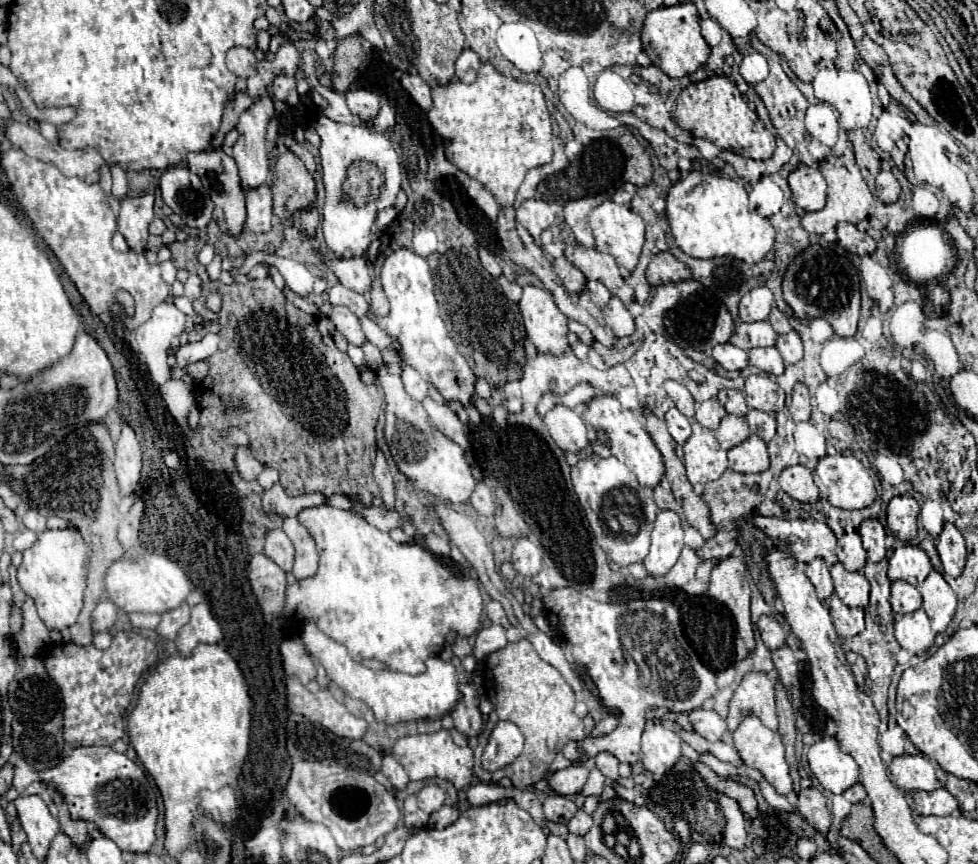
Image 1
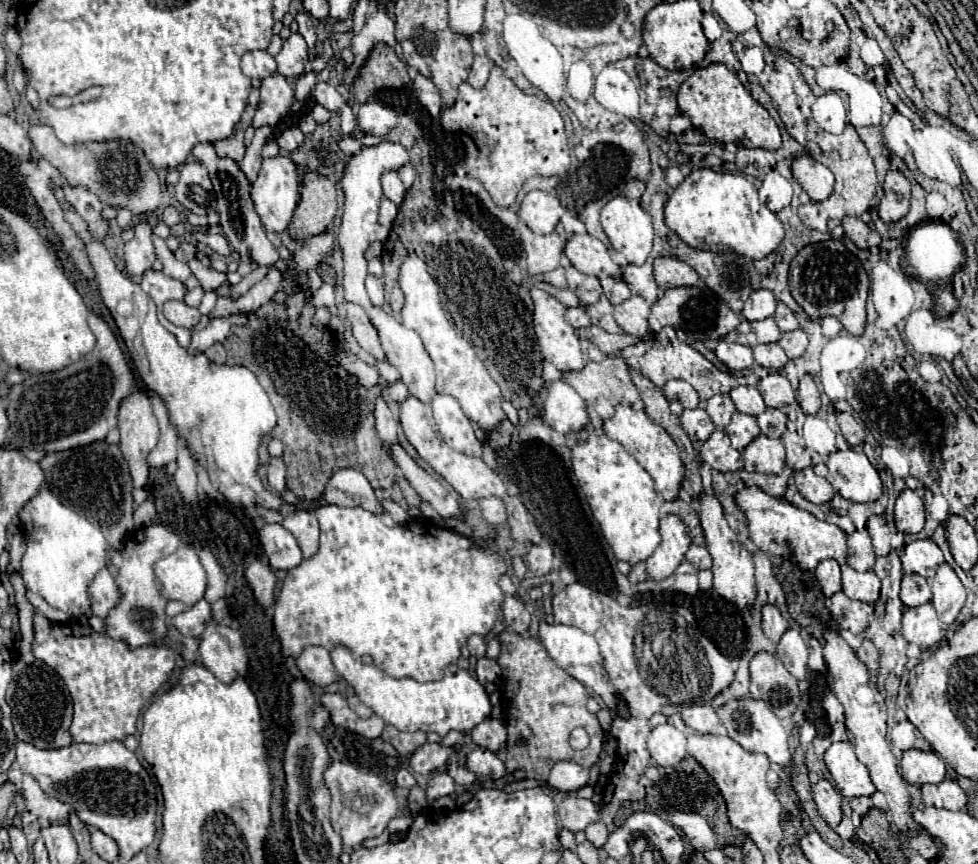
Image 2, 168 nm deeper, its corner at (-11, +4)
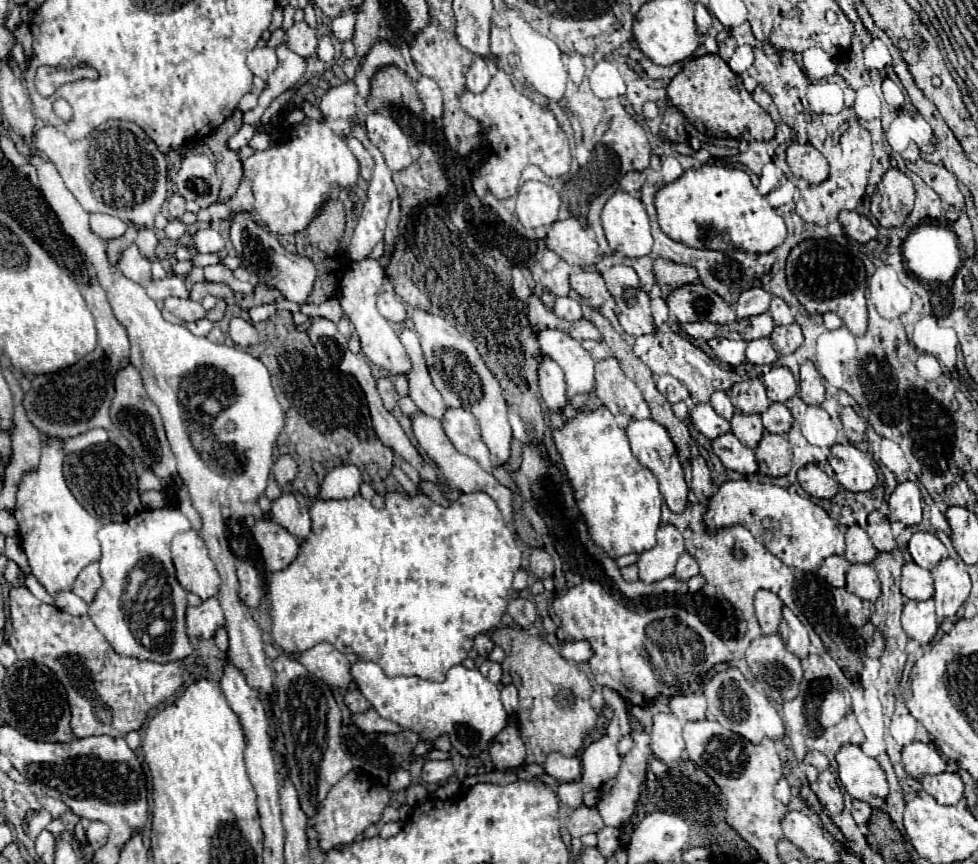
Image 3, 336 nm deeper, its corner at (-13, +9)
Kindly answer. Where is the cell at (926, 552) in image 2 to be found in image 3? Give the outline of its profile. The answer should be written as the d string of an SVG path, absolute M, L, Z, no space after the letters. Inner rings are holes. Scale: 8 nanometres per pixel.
M914 532L908 542L908 552L914 562L926 570L932 570L940 560L948 556L946 546L936 538L936 534L930 532Z

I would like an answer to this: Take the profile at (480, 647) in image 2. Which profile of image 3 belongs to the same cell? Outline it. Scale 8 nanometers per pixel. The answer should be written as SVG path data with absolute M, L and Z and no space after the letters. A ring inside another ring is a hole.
M480 634L480 636L476 636L476 638L474 638L474 648L478 650L478 654L480 654L482 658L486 658L486 656L492 652L494 644L492 644L490 636L486 636L486 634Z

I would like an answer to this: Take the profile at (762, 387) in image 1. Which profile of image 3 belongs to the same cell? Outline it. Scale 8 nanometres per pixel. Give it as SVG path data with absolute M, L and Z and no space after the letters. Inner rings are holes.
M772 366L764 372L764 386L772 402L786 402L798 394L798 382L786 366Z

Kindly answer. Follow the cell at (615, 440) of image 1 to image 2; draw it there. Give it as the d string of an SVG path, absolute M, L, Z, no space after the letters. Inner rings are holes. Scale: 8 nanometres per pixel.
M620 403L620 405L614 407L614 415L610 419L604 419L602 429L610 439L624 445L626 451L636 457L636 461L654 479L654 483L656 483L654 489L666 501L672 501L672 499L678 497L678 489L680 489L680 483L682 483L682 477L684 477L684 463L680 461L680 453L678 453L676 443L672 441L672 437L660 425L650 421L644 411L636 411L630 405Z

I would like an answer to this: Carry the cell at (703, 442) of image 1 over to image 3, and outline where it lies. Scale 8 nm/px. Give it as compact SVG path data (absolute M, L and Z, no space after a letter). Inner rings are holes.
M722 434L712 442L712 450L722 460L728 470L740 474L754 474L758 472L758 462L754 450L744 446L734 434Z

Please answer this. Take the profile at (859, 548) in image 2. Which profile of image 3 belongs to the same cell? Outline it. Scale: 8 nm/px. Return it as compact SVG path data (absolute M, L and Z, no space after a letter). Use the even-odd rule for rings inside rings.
M850 526L846 532L846 552L844 558L848 562L864 562L870 564L878 556L878 550L874 548L870 536L860 526Z

